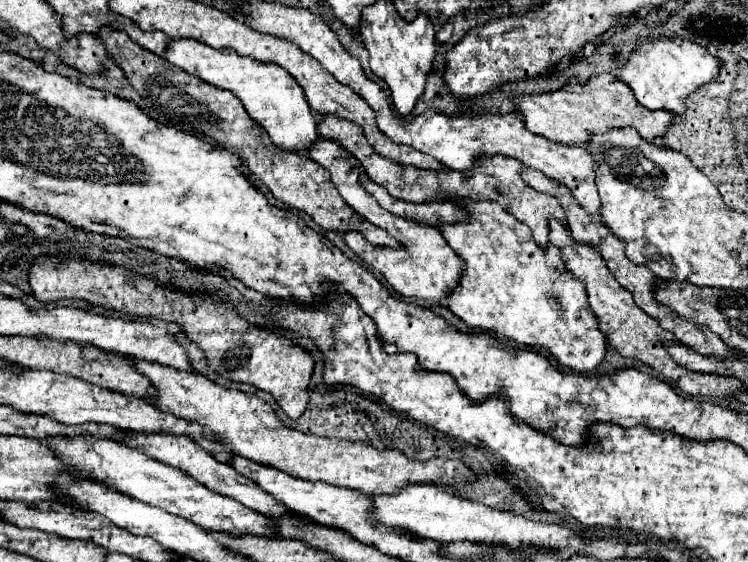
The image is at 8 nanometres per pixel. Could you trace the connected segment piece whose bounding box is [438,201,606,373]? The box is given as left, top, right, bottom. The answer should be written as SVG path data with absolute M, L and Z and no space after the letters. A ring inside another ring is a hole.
M492 201L468 203L466 209L470 213L468 219L470 223L454 223L438 227L448 245L456 253L460 253L460 257L466 261L464 275L458 283L458 291L450 295L446 307L456 317L460 317L468 327L492 331L524 347L546 349L560 367L568 367L578 373L594 371L606 357L606 335L598 331L598 323L590 311L584 285L572 275L568 275L560 259L558 247L554 245L548 245L546 249L538 247L532 239L530 229Z

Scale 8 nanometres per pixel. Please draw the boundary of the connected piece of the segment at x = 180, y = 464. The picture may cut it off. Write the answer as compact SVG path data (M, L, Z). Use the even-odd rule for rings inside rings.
M120 429L118 431L118 443L132 447L140 453L144 453L150 459L160 459L160 463L178 467L180 471L184 471L186 475L190 475L192 479L196 479L198 483L202 483L204 487L226 495L230 499L236 499L240 503L244 503L246 507L252 507L254 511L260 511L262 515L270 515L270 517L280 517L284 513L288 513L288 509L282 503L276 503L272 497L268 497L266 491L262 491L260 487L256 487L256 483L252 483L250 479L242 477L240 473L236 473L230 465L216 461L208 451L204 451L196 441L192 441L188 435L172 435L172 433L144 433L144 431L128 431L128 429Z

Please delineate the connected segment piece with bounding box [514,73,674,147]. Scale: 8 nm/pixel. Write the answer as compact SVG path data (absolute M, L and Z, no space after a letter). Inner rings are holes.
M602 73L598 77L588 79L586 85L580 85L578 81L570 81L564 89L556 93L544 93L544 95L522 95L516 97L514 103L524 115L524 123L532 133L538 133L554 143L562 145L582 145L588 147L588 141L592 135L608 133L608 129L620 129L620 127L634 127L642 139L654 145L662 145L664 133L672 127L674 113L668 111L650 111L642 107L630 87L616 79L612 73Z

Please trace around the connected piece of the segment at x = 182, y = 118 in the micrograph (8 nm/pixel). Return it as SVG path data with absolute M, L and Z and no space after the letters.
M104 27L104 31L100 31L98 35L104 39L108 51L114 55L116 63L126 73L126 79L130 81L130 85L142 97L144 111L148 117L154 117L154 113L158 113L160 123L170 125L170 127L180 129L180 131L188 131L196 137L204 137L204 139L208 137L218 147L226 149L230 153L242 155L248 169L272 191L272 195L278 201L308 213L322 229L340 231L340 233L358 231L358 233L368 235L368 239L376 245L392 247L392 249L402 247L384 229L374 227L368 221L364 221L340 197L338 189L334 187L334 183L332 183L332 179L324 167L316 167L312 171L312 159L308 159L300 153L278 149L270 141L266 129L248 117L244 105L240 103L240 99L232 91L218 89L218 87L214 87L214 85L210 85L198 77L192 77L190 73L184 73L180 67L170 65L164 57L158 57L152 51L142 49L140 45L132 43L132 39L124 31Z

